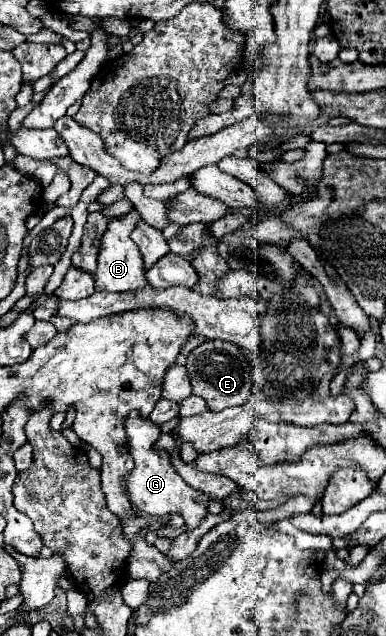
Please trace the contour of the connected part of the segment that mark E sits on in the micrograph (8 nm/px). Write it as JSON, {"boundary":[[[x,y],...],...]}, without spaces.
{"boundary":[[[206,340],[200,346],[196,346],[188,354],[186,368],[190,374],[194,394],[206,398],[212,412],[220,412],[230,406],[242,406],[252,392],[252,364],[236,344],[230,344],[226,340]]]}

